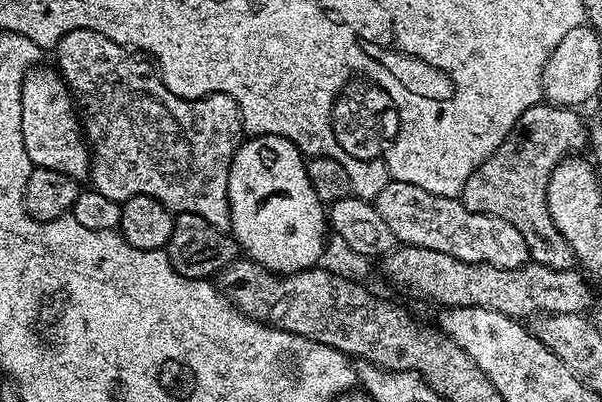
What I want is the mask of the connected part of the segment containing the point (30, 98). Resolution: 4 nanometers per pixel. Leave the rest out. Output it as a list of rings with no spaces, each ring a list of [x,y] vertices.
[[[36,68],[23,81],[21,96],[17,100],[21,116],[21,136],[25,140],[28,163],[35,168],[49,168],[76,180],[90,175],[93,161],[91,151],[81,129],[71,92],[58,69]]]

